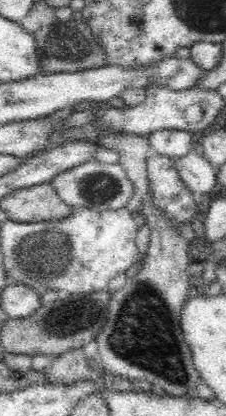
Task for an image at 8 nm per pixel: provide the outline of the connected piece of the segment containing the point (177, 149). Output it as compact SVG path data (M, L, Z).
M175 129L157 130L150 136L151 152L177 159L191 151L192 132Z

